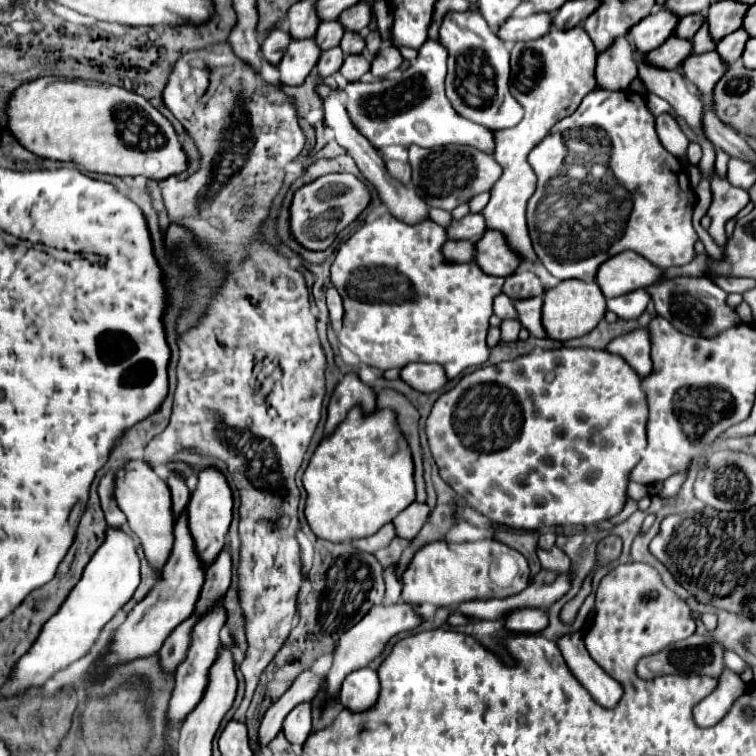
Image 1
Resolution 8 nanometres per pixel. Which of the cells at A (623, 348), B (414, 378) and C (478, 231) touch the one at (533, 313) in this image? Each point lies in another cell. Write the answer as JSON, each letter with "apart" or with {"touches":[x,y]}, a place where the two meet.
{"A":"apart","B":"apart","C":"apart"}

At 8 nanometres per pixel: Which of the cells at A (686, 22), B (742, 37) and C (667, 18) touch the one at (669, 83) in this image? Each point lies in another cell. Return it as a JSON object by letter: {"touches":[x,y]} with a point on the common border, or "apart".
{"A":"apart","B":"apart","C":{"touches":[639,51]}}

